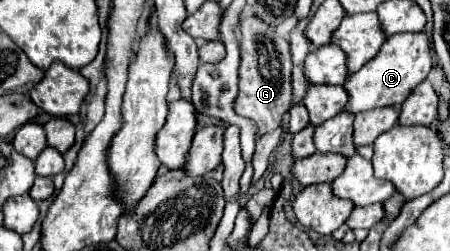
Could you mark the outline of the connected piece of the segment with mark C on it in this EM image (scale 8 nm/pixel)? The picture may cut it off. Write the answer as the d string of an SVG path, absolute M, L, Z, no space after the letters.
M405 32L397 36L389 36L381 46L379 54L365 64L365 68L351 74L345 82L345 90L349 92L347 112L363 112L381 106L399 106L413 92L417 84L421 84L431 70L431 40L425 32Z

